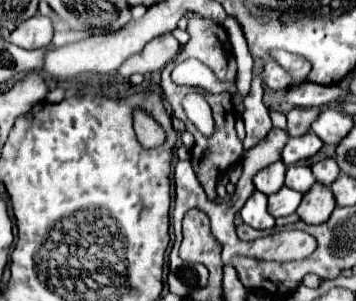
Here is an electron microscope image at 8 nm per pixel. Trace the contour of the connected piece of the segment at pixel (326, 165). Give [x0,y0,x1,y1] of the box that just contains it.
[311,158,339,186]

